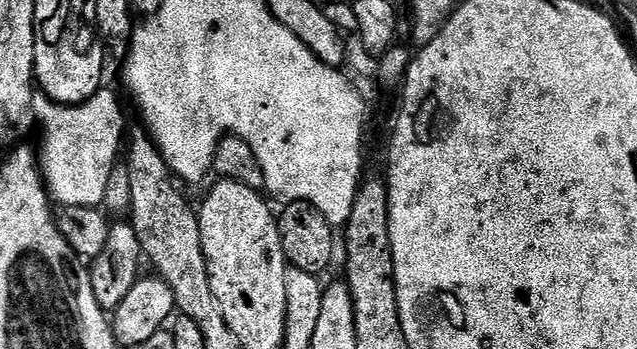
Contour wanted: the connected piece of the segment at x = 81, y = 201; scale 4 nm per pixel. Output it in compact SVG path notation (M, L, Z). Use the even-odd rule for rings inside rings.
M101 88L88 102L63 106L52 100L36 105L34 117L43 125L41 169L50 197L60 207L102 207L109 174L121 158L119 141L123 138L123 110L119 98L108 88Z

